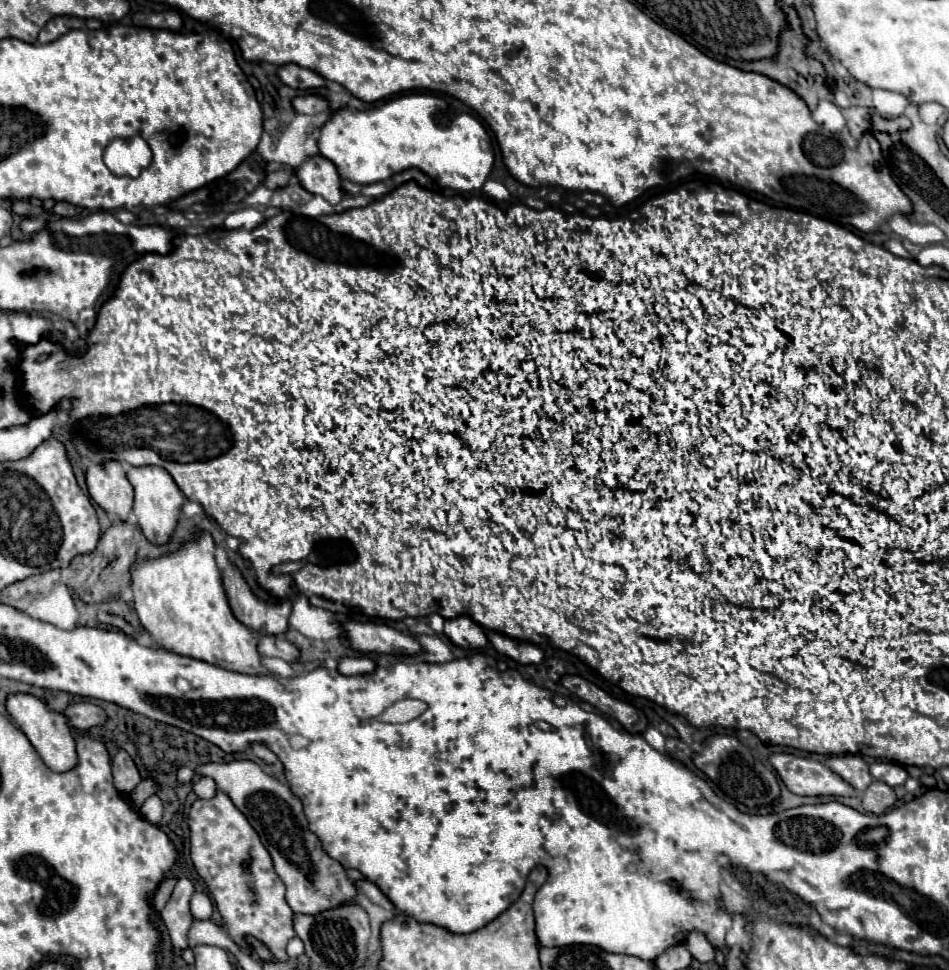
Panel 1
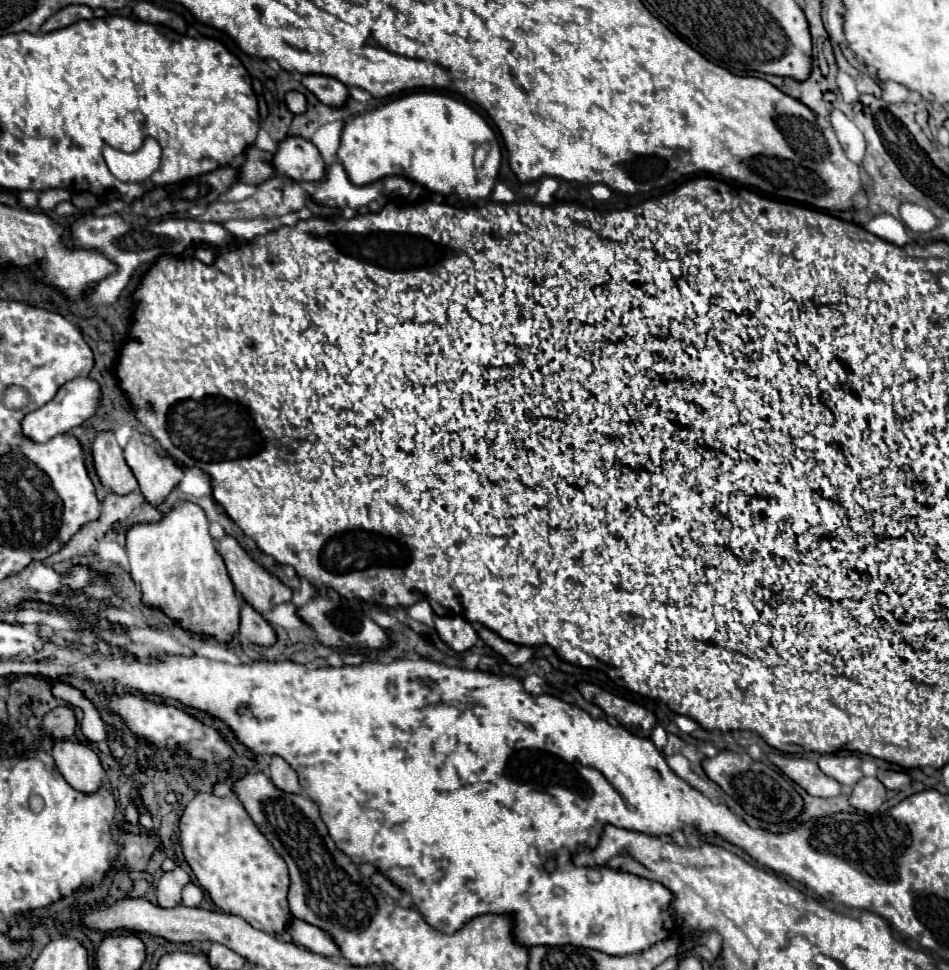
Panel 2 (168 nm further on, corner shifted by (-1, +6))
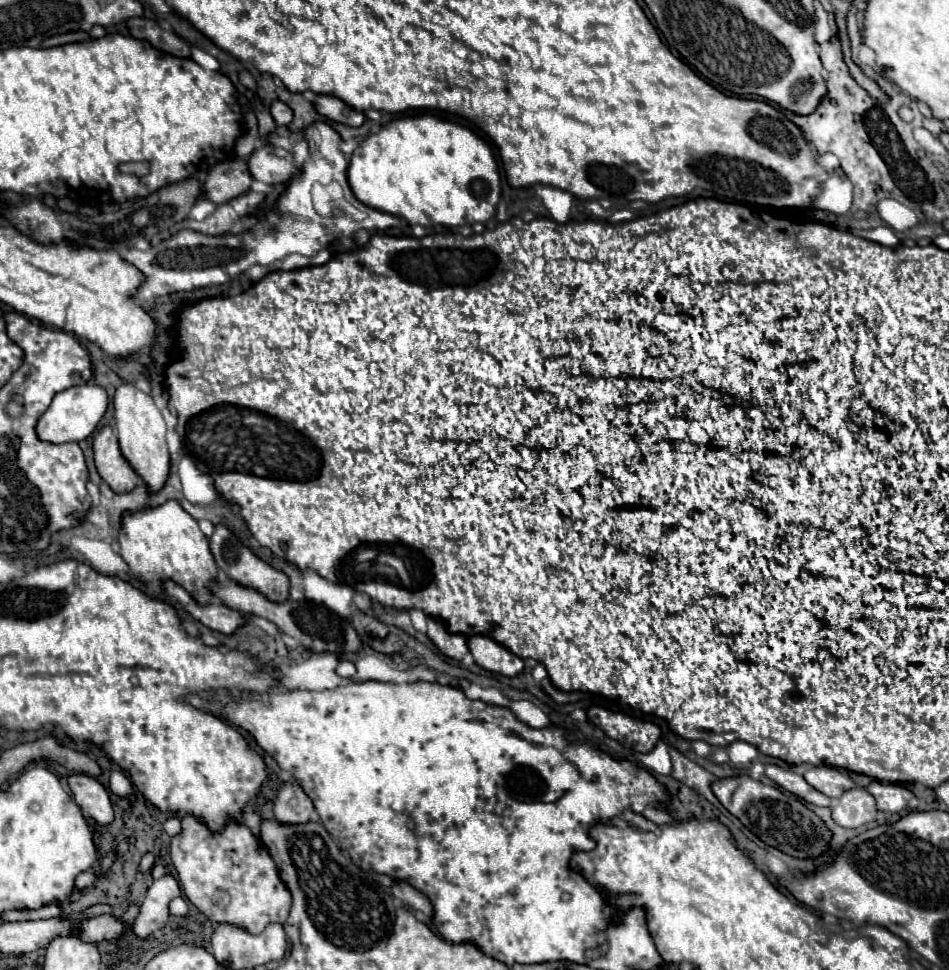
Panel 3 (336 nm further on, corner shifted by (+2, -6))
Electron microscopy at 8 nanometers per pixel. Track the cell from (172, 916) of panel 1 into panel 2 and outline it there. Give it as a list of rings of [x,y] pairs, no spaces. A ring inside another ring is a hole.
[[[176,867],[162,875],[158,887],[156,887],[156,899],[158,907],[176,907],[182,903],[182,887],[190,883],[190,877],[184,869]]]

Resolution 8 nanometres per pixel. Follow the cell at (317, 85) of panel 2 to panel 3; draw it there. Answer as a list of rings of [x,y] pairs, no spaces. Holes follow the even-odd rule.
[[[315,95],[313,105],[319,115],[323,115],[335,123],[359,127],[365,121],[365,115],[361,111],[355,111],[345,101],[341,101],[339,97],[333,97],[333,95]]]

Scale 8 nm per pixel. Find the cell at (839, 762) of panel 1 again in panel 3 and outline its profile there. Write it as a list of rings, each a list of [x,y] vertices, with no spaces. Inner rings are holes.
[[[811,767],[803,777],[807,779],[809,785],[813,785],[817,791],[829,795],[831,799],[837,799],[847,789],[855,787],[849,773],[835,769],[835,767]]]

